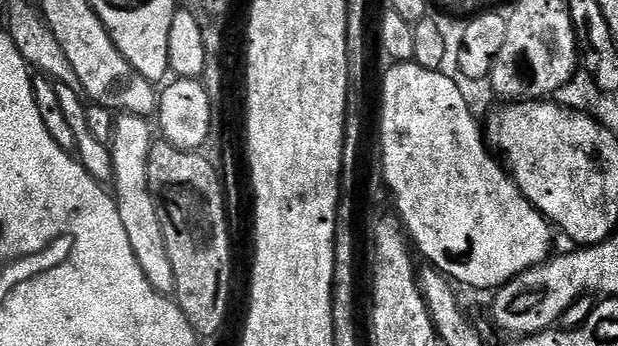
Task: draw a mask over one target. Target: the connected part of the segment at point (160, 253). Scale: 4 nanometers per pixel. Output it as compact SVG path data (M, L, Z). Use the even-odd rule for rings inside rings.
M135 114L121 115L114 123L114 135L110 141L112 156L112 193L120 212L120 221L124 223L124 232L132 243L132 253L136 255L136 264L148 276L148 284L157 294L173 295L176 288L176 272L172 272L172 260L168 256L168 244L164 240L164 228L158 211L158 201L150 190L148 180L148 156L155 144L156 134L151 123Z

